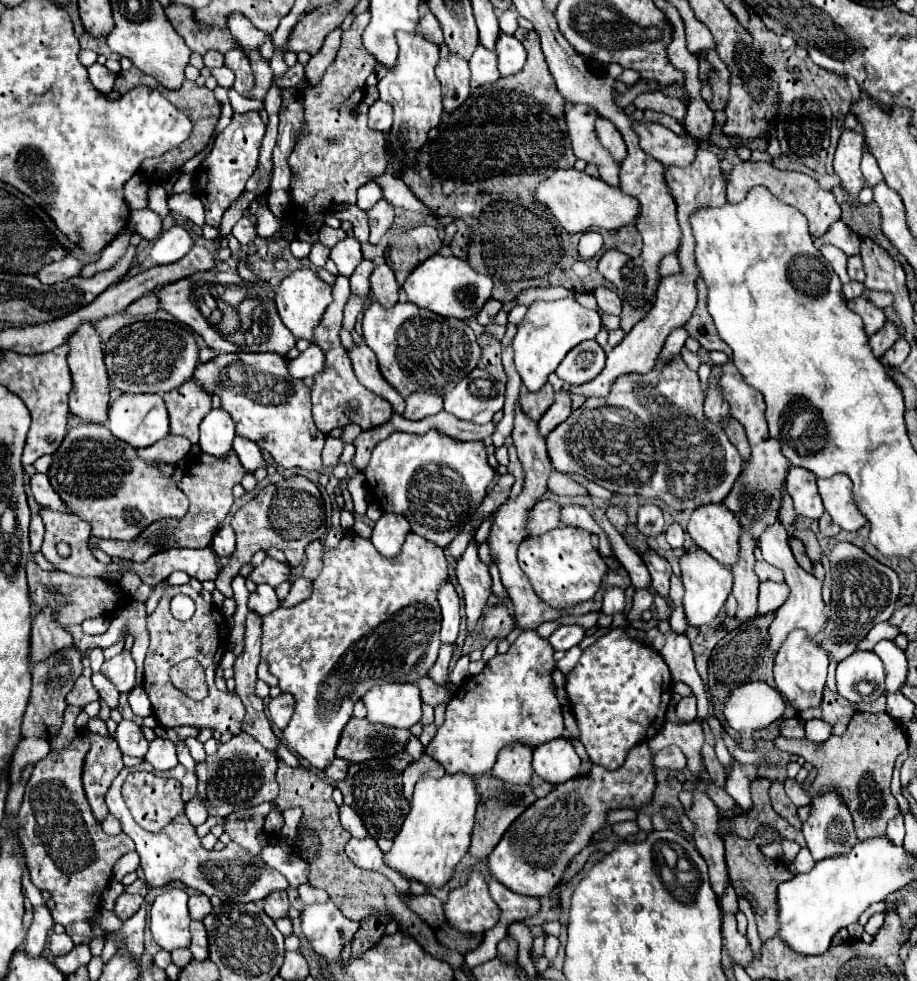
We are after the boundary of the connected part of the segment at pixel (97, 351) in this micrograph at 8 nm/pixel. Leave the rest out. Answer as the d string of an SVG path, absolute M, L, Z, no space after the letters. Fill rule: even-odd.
M83 321L67 339L69 353L67 365L73 379L73 389L69 393L69 409L73 415L79 415L87 423L103 425L107 421L107 403L109 403L109 377L103 363L103 349L101 339L93 323Z

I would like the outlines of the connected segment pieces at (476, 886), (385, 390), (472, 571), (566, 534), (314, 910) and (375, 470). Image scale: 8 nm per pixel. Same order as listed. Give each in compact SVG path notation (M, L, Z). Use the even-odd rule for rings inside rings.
M477 871L471 873L467 885L449 893L449 901L443 907L449 925L463 933L485 933L499 923L501 915L483 875Z
M355 345L347 353L349 353L349 359L351 359L351 365L353 365L353 371L355 371L357 379L363 381L363 385L369 391L387 399L395 413L403 413L405 399L379 375L375 353L367 345Z
M475 541L467 547L463 557L457 561L457 579L465 593L467 631L473 633L477 621L483 617L483 609L491 593L491 575L489 569L477 557Z
M557 527L519 545L519 565L529 577L533 591L553 609L573 607L591 599L607 571L605 561L591 545L591 533L579 527Z
M331 901L305 905L301 919L305 937L327 961L339 961L345 943L353 941L359 929L359 921L347 919Z
M431 429L425 435L409 435L409 433L389 435L375 447L371 463L365 469L367 487L375 491L381 509L405 515L413 533L427 537L439 547L447 547L457 537L457 533L467 523L467 517L475 513L475 509L487 495L487 487L493 475L495 473L487 463L487 451L483 441L457 441L453 437L439 433L437 429Z

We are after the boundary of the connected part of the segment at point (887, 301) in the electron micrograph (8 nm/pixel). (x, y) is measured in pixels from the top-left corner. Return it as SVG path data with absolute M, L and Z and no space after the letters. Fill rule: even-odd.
M865 291L863 293L863 297L867 297L869 301L873 301L875 305L879 305L881 309L885 309L885 307L889 307L889 305L893 305L893 295L891 293L883 293L883 291Z

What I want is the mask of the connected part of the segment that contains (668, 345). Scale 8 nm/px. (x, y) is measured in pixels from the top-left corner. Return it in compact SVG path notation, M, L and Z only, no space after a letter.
M677 327L677 329L673 329L671 335L669 335L667 341L665 341L665 347L663 347L661 355L659 355L659 361L663 363L663 361L669 359L671 355L677 355L677 353L681 351L681 347L685 345L687 337L689 337L689 333L687 333L685 327Z

